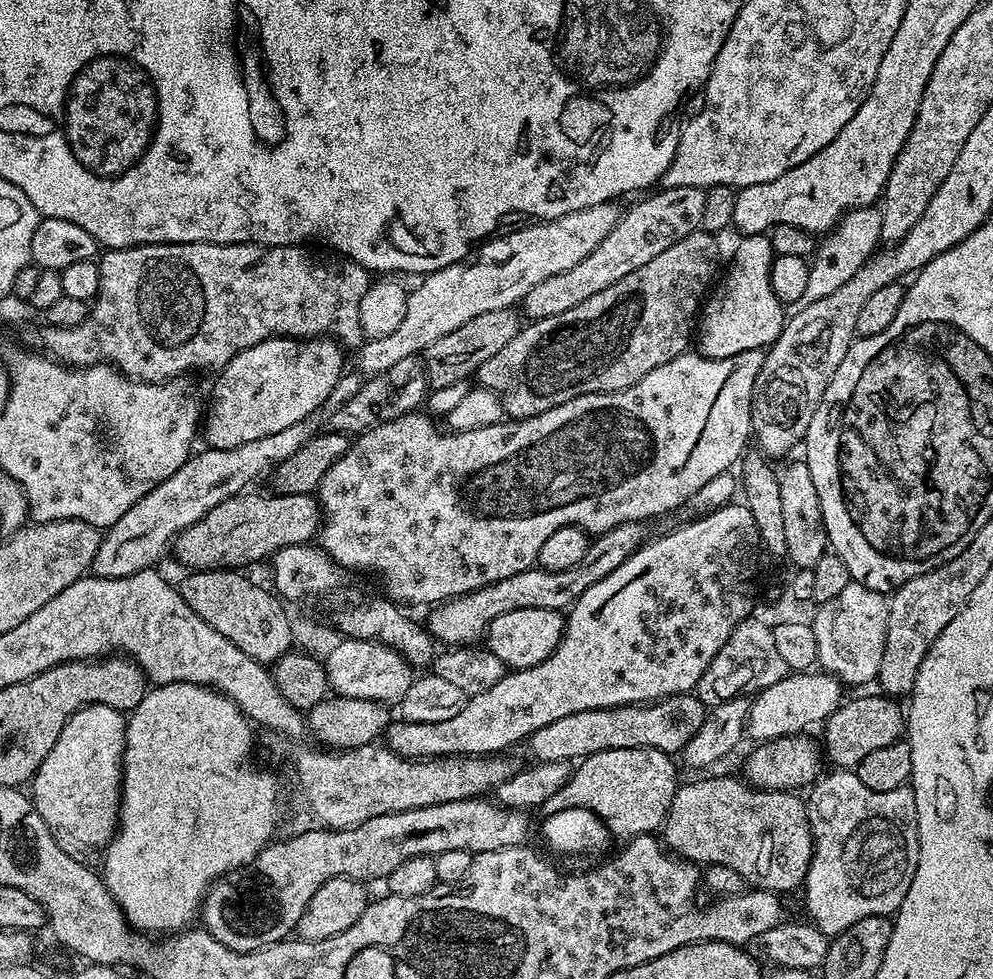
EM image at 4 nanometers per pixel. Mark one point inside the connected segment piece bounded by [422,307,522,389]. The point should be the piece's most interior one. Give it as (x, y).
(455, 355)

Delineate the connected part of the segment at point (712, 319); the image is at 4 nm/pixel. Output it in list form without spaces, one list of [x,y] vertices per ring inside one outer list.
[[[748,234],[741,240],[744,241],[732,252],[728,273],[727,268],[723,273],[724,281],[722,276],[711,289],[698,316],[694,344],[699,355],[711,360],[730,358],[746,350],[767,349],[780,337],[780,329],[786,320],[785,309],[770,286],[774,259],[771,239],[764,234]]]

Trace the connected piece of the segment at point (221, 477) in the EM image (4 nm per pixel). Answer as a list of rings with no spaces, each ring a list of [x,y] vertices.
[[[307,416],[302,422],[294,422],[294,426],[286,426],[286,430],[277,430],[275,434],[246,442],[246,446],[230,450],[205,447],[204,452],[197,451],[189,456],[180,469],[166,478],[166,482],[138,498],[138,502],[134,502],[134,506],[130,506],[130,510],[126,510],[126,514],[122,514],[122,518],[103,533],[98,554],[94,554],[92,559],[91,575],[126,578],[159,565],[164,551],[173,547],[179,532],[194,526],[194,522],[214,510],[218,502],[241,495],[251,485],[248,484],[251,480],[258,479],[263,472],[271,473],[277,464],[286,462],[290,454],[298,454],[300,447],[321,431],[322,424],[318,421],[316,416]]]

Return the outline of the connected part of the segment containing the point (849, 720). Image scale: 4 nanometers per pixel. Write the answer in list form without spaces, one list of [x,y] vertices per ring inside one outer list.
[[[883,694],[876,696],[860,696],[857,700],[845,699],[839,710],[828,717],[822,725],[824,740],[822,739],[822,752],[828,760],[840,770],[855,770],[858,762],[866,758],[882,746],[890,746],[901,739],[906,732],[906,712],[900,708],[895,699]]]

